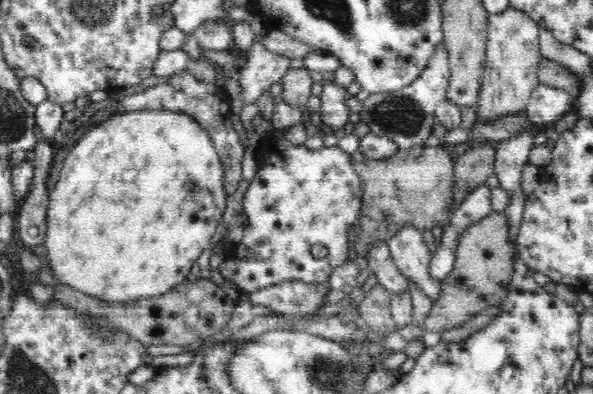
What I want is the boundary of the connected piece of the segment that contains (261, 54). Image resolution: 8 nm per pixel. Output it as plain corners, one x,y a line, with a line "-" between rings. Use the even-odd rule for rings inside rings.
255,42
249,51
248,60
239,65
238,70
243,104
256,102
264,90
279,82
290,69
291,60

